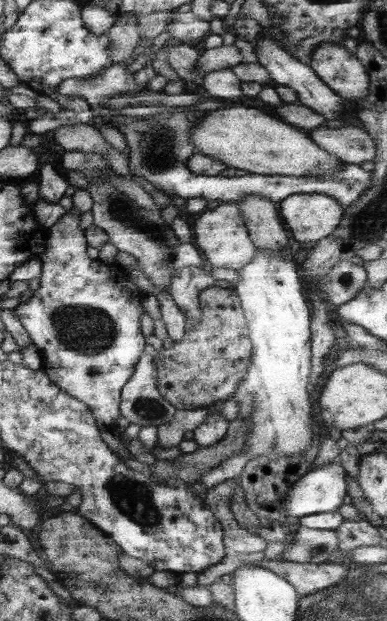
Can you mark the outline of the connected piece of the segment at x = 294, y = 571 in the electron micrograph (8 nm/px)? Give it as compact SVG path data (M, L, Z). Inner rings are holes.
M275 558L261 560L255 565L285 577L287 582L293 584L300 597L335 586L343 582L350 573L350 567L339 562L300 563Z

